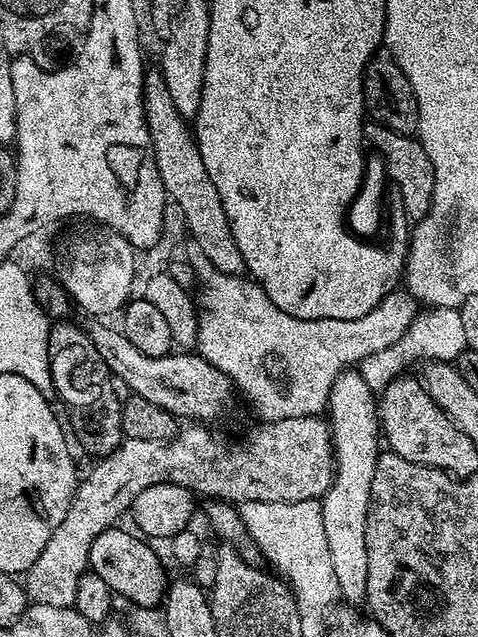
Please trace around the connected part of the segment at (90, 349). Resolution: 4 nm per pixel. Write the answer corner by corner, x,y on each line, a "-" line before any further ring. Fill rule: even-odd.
57,320
49,328
49,344
55,348
49,356
53,369
53,388
56,397
70,406
69,422
73,425
72,437
89,454
104,456
123,441
121,432
122,399
117,399
118,387
110,374
99,348
84,329
80,330
69,320
-
114,386
114,387
113,387
-
117,389
117,390
116,390

